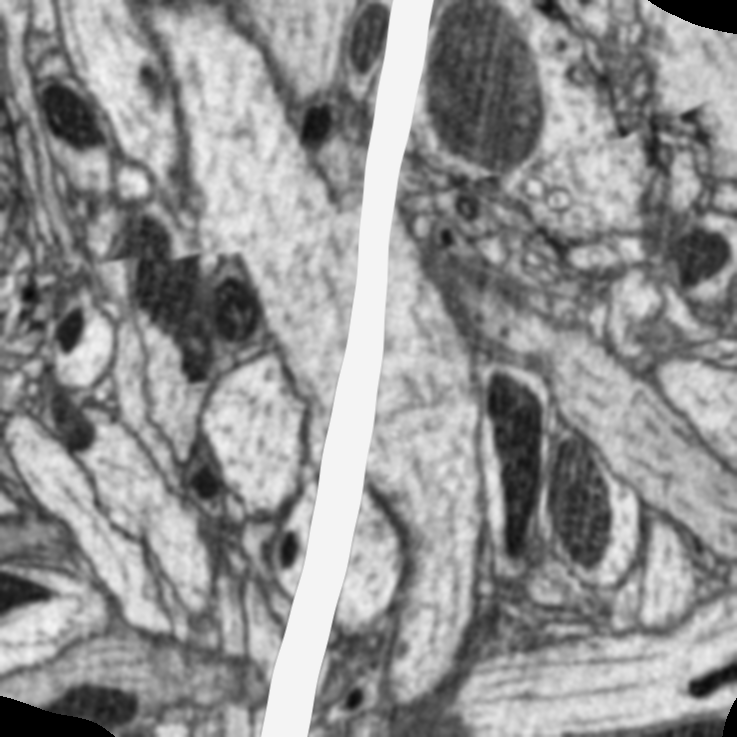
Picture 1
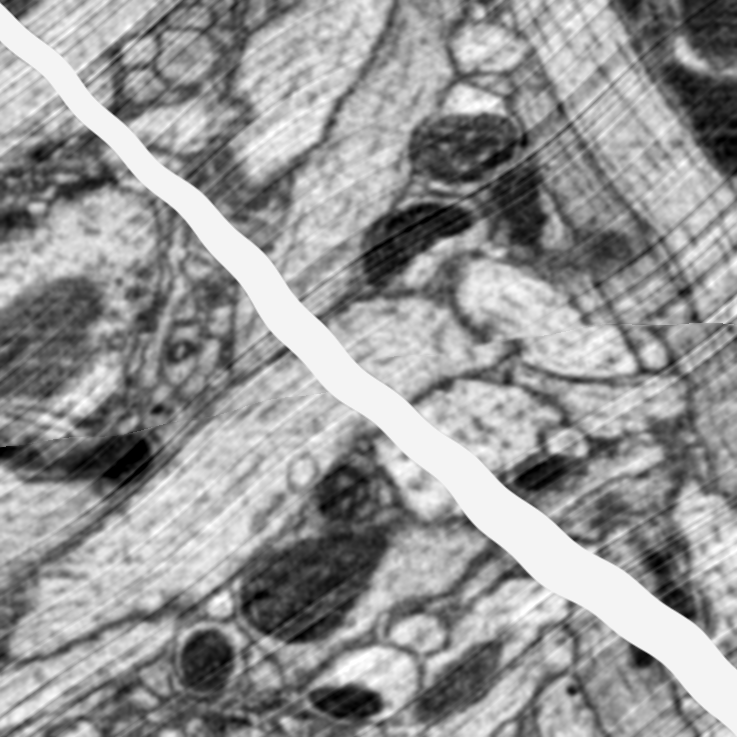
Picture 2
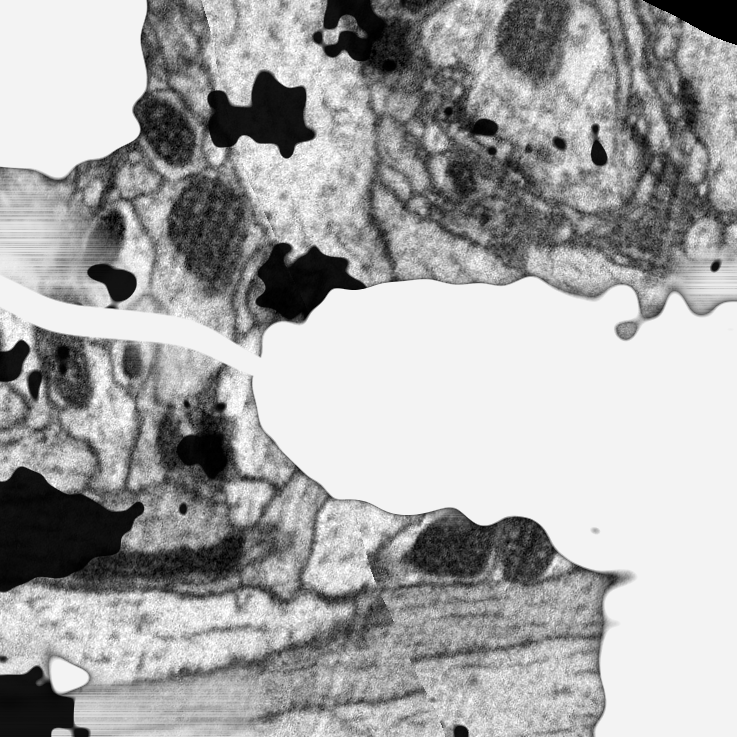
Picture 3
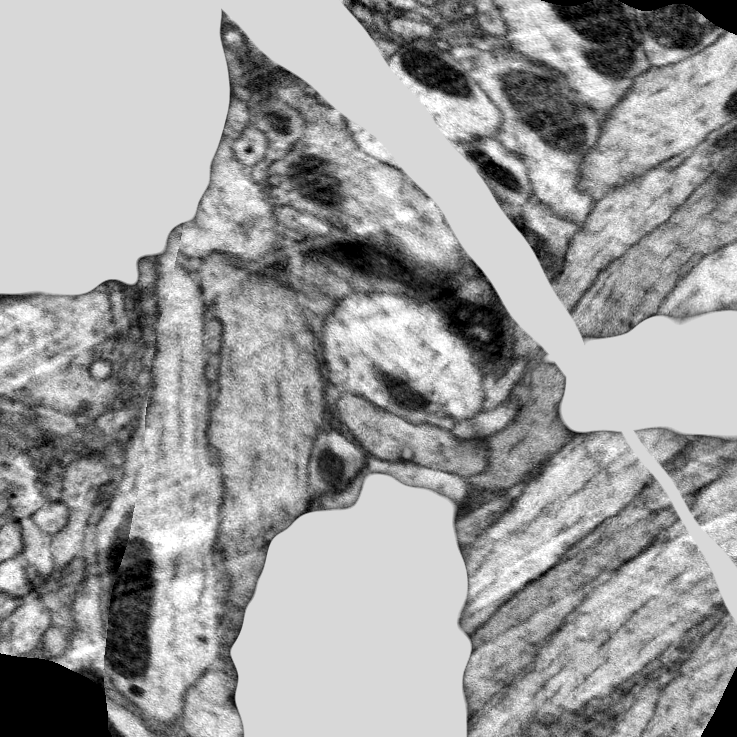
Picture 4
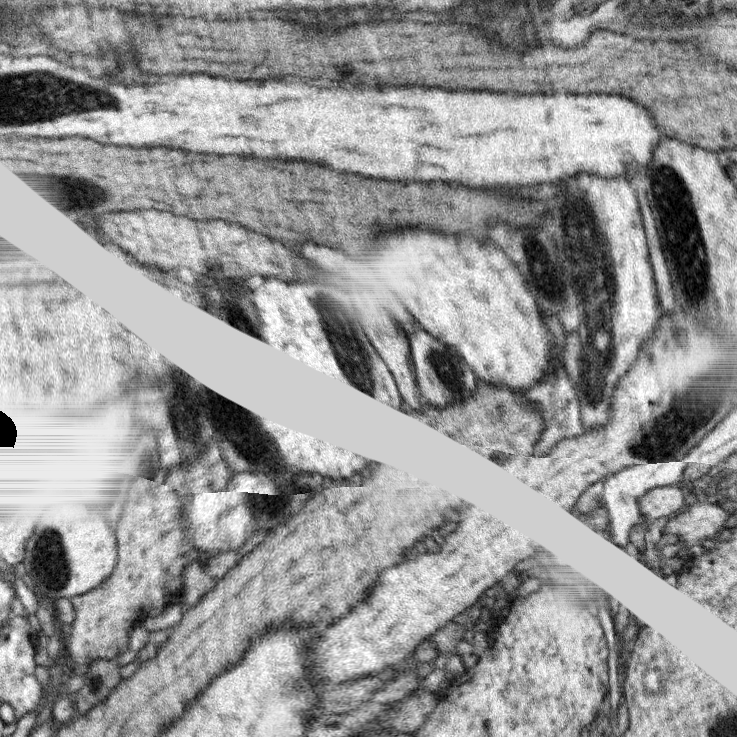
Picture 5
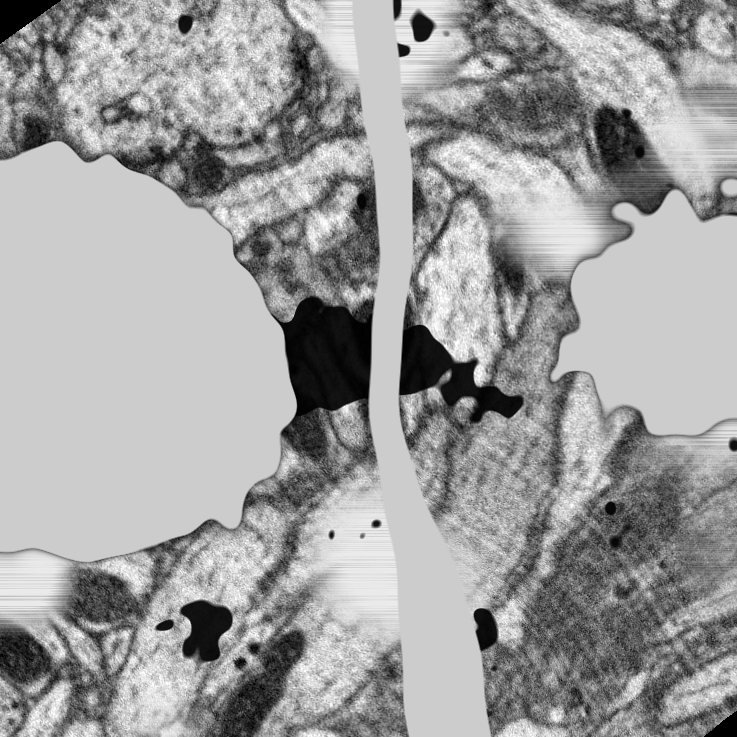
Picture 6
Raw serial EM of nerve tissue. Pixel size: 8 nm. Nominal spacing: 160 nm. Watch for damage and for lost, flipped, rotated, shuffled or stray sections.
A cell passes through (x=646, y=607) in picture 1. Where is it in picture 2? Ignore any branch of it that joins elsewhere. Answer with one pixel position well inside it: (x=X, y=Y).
(x=476, y=47)

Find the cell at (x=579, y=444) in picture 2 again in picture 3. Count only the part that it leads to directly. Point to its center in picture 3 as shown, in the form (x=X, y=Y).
(x=246, y=500)

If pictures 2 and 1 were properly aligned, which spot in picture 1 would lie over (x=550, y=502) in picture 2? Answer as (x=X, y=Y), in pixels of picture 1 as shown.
(x=177, y=461)

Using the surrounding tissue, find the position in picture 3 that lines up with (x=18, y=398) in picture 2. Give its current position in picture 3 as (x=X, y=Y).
(x=496, y=34)

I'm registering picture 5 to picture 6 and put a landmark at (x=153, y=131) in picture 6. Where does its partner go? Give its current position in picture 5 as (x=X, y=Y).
(x=488, y=694)

